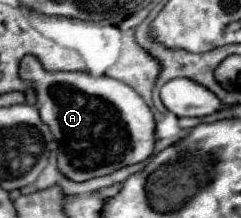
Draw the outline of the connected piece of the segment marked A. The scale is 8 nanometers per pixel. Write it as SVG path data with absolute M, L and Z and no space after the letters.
M25 55L19 63L19 77L35 89L37 95L37 109L41 121L49 125L55 141L59 143L57 149L57 169L69 177L71 181L89 181L93 177L109 175L117 169L135 165L145 161L153 151L153 113L147 103L137 95L135 89L129 89L123 81L111 77L95 77L85 71L47 71L41 61L33 55Z

